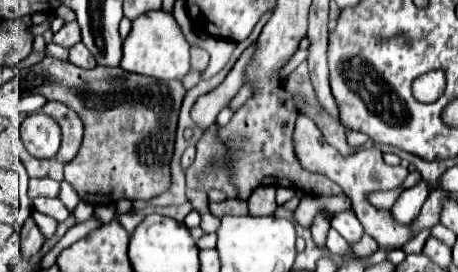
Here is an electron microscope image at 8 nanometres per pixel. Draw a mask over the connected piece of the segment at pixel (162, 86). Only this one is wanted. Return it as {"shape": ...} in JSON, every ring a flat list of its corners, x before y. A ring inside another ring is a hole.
{"shape":[[45,57,31,71,23,71,21,85,25,85,25,91,35,91,49,101,69,105,83,121,83,149,65,165,65,181,83,201,109,205,121,199,151,199,169,189,169,161,177,115,185,95,181,81,165,83,127,73,121,67,109,69,99,65,93,71,85,71,69,61],[29,73,33,73,33,83,27,81]]}

